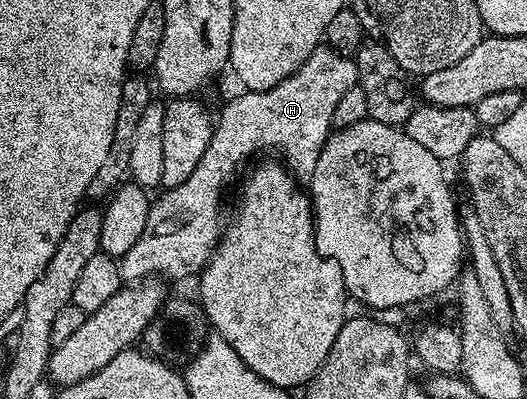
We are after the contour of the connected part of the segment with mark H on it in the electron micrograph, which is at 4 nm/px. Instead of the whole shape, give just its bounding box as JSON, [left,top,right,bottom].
[118,45,359,285]

